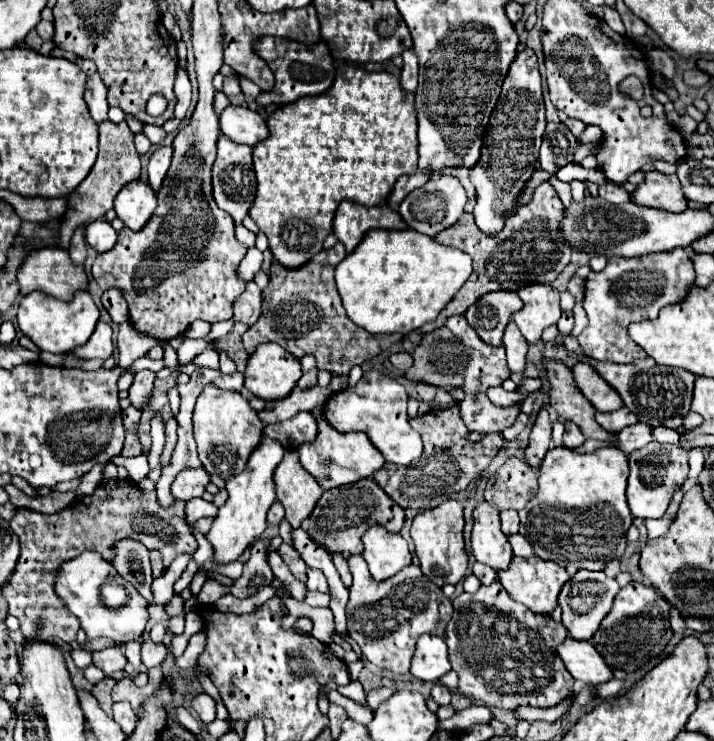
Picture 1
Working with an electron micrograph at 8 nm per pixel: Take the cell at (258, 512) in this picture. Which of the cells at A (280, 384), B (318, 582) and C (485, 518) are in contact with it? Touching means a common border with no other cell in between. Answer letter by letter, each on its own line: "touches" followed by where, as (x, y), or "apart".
A: apart
B: apart
C: apart

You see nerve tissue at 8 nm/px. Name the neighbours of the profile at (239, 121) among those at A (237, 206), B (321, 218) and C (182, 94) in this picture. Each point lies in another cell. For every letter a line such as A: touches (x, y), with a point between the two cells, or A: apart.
A: touches (234, 141)
B: touches (266, 137)
C: apart

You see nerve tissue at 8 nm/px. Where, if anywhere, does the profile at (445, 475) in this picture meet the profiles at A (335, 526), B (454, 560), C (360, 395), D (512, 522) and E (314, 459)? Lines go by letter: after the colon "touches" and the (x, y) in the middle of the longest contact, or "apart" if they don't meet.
A: touches (387, 493)
B: touches (435, 506)
C: touches (420, 455)
D: apart
E: touches (378, 469)

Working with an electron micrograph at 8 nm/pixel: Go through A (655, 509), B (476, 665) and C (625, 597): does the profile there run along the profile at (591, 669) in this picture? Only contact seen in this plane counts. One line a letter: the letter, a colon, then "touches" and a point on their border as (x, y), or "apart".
A: apart
B: touches (564, 663)
C: touches (600, 655)

